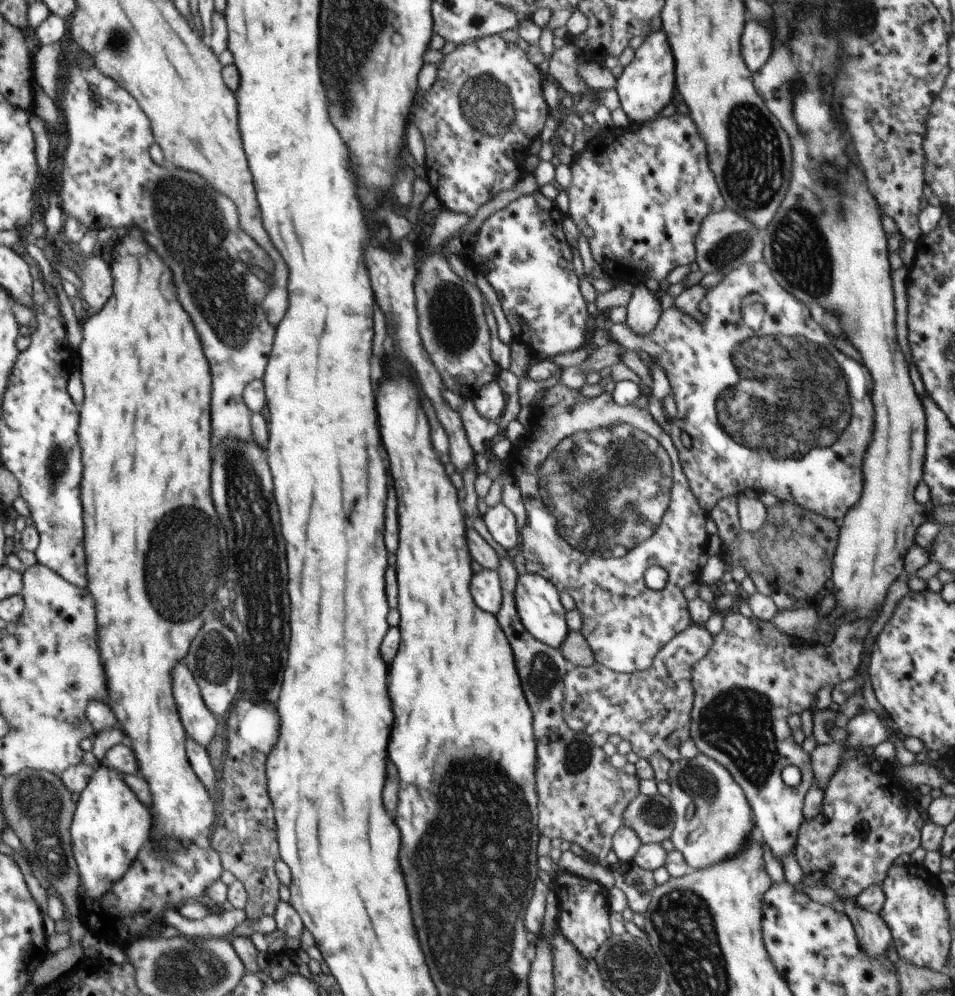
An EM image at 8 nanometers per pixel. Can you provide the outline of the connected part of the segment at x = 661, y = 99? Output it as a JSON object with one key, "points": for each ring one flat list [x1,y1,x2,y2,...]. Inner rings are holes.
{"points":[[662,30,645,37,643,44,635,50,635,57,617,79,615,89,631,123,642,125,659,118,660,112,671,103,676,91,675,60,667,34]]}

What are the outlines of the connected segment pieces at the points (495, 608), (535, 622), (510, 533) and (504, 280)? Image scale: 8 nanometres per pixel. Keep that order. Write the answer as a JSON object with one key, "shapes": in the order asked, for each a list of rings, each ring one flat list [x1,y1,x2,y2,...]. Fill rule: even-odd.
{"shapes":[[[483,569,480,574,474,574,470,588,472,588,474,602,482,610,496,616,503,603,503,588,498,573,490,569]],[[525,573,518,577,515,588,516,608,522,624,536,640,560,650,561,644,570,632,567,625,567,611,560,601,559,590,544,577,534,573]],[[502,502,489,508,483,514,483,520,490,534,500,546,511,553,519,549,518,536,521,534,516,527,516,517]],[[536,191,533,194,522,196,513,202,510,202,506,207,497,210,494,214,490,215,477,230,476,242,474,244,464,245,464,249,460,253,460,258,464,258,466,266,472,268,476,276,480,273,488,278,488,282,493,286,496,294,502,303,502,310,510,323,513,330,513,341,520,342,527,346,532,354,532,364,536,361,543,361,546,359,552,359,558,353,564,353,568,351,578,350,583,348,586,340,588,330,586,324,588,322,590,313,589,306,582,296,579,284,580,281,576,272,574,271,574,265,572,264,572,247,566,241,566,235,562,229,562,222,565,220,565,216,558,208,555,201,544,197,540,191]]]}

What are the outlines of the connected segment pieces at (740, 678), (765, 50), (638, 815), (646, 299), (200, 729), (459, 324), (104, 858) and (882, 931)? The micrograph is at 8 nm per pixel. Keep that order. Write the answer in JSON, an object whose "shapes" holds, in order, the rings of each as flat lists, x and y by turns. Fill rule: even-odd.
{"shapes":[[[733,611,724,618,723,630,713,636,711,650,695,664,692,671,695,699,691,710,690,738,700,753,729,770,731,778,742,787,752,807,757,834,780,860,795,850,799,828,805,820,803,802,815,782,811,756,792,737,787,721,789,714,801,714,809,709,818,690,825,684,837,685,854,678,858,672,854,664,848,664,849,656,842,650,838,638,824,650,825,645,816,643,798,646,788,637,772,621],[792,765,801,770,801,782,796,787,786,785,780,775,786,766]],[[748,20,742,34,742,56,752,72,760,70,772,54,772,32,758,20]],[[656,794,638,796,626,807,623,814,624,827,633,828,642,845,660,843,670,839,675,827,675,812,671,801]],[[644,284,632,285,631,297,626,306,628,323,639,335,648,334,657,324,662,314,660,299]],[[184,662,176,664,176,700,180,700,180,718,188,728,188,736,201,745,210,744,218,722,204,704,198,683]],[[444,250,428,256,418,268,416,276,416,310,418,310,418,332,424,348,431,356,434,366,441,373,446,389,466,398,468,386,484,387,496,380,499,364,491,355,492,332,484,315,485,297,475,284,456,275]],[[100,764,94,769,93,775,89,778,86,788,79,793,77,798,77,811,75,820,72,823,72,840,75,848,75,861,79,868,81,886,85,892,81,898,99,899,105,892,108,892,117,880,120,880,124,873,133,864,142,844,150,838,150,812,140,802,136,792,132,790,124,780,124,774,116,769,109,769]],[[856,897,841,899,844,905,843,912,848,915,854,925,863,951,871,957,886,955,893,939,891,930,880,913,865,911,855,900]]]}

